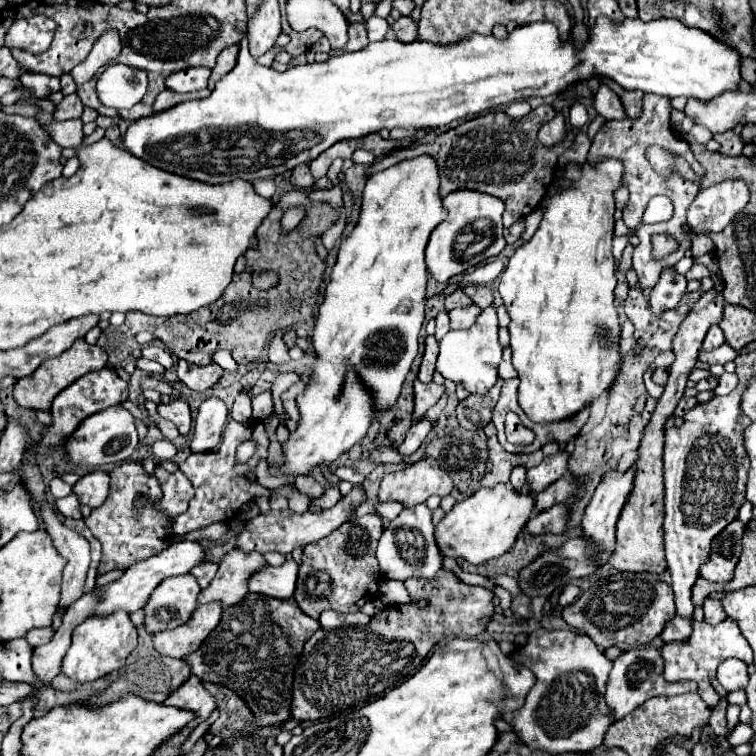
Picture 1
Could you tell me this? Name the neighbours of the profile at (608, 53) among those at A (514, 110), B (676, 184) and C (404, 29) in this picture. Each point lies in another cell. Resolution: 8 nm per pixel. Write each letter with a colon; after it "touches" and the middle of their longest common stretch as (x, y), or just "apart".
A: touches (516, 100)
B: touches (658, 94)
C: touches (406, 42)

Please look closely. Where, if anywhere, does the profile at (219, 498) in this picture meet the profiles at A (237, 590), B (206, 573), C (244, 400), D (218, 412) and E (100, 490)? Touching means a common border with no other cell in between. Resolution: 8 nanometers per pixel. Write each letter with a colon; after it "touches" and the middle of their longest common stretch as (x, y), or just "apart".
A: apart
B: apart
C: touches (241, 422)
D: touches (217, 446)
E: apart

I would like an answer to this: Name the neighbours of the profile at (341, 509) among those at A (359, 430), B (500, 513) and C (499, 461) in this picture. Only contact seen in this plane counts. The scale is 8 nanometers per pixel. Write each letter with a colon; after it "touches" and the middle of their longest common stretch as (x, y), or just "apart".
A: apart
B: apart
C: apart

